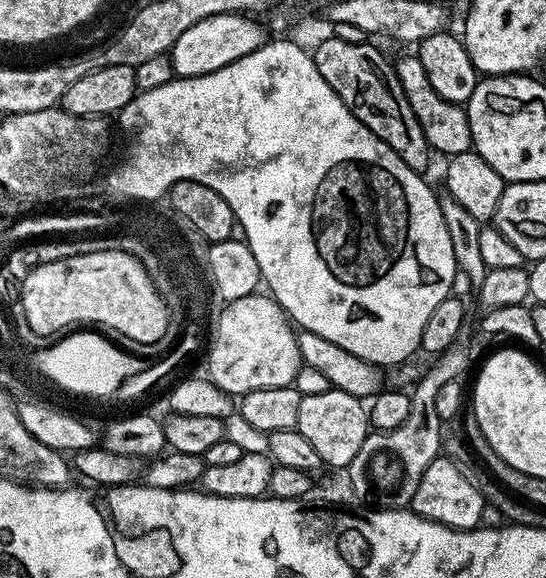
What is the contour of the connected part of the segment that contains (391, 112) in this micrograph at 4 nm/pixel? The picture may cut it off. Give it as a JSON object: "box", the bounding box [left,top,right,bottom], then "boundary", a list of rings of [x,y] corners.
{"box":[311,38,430,172],"boundary":[[[330,38],[311,51],[318,72],[330,88],[346,104],[346,108],[356,119],[374,132],[394,151],[399,158],[417,172],[424,172],[428,166],[430,147],[406,96],[402,92],[400,82],[394,77],[393,71],[384,63],[384,58],[364,42],[347,42]]]}

